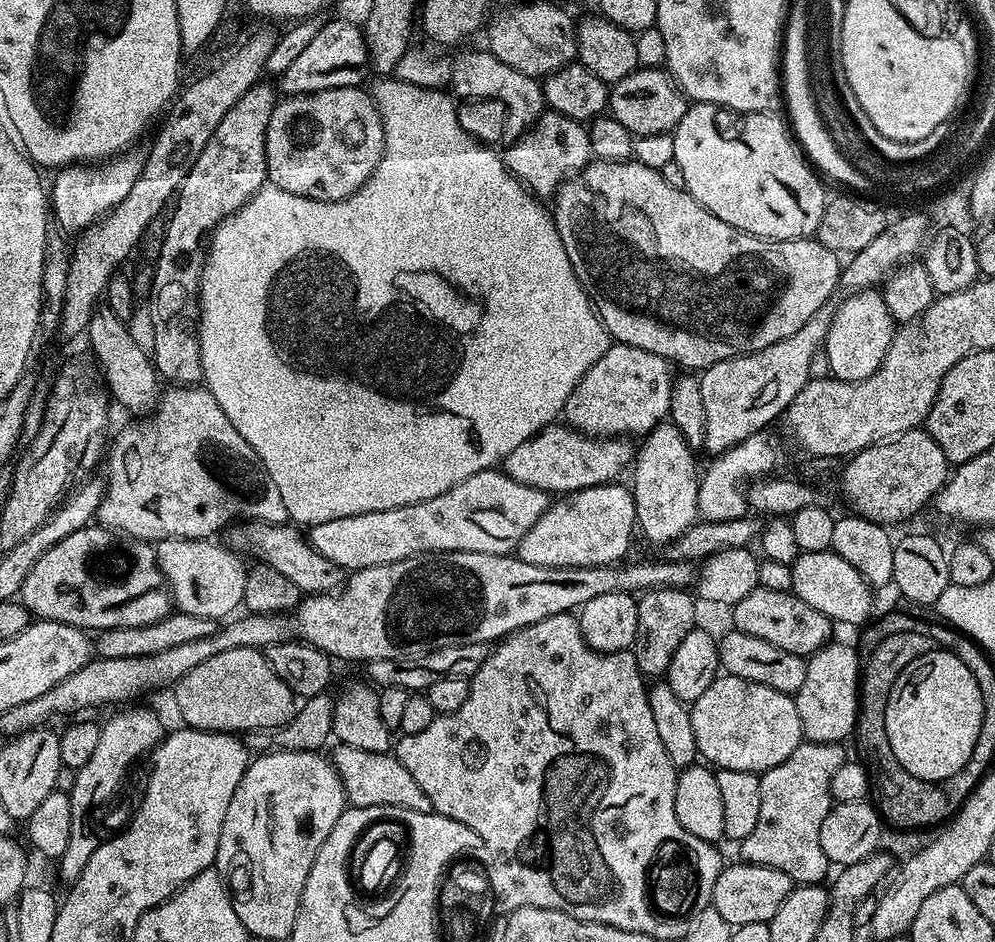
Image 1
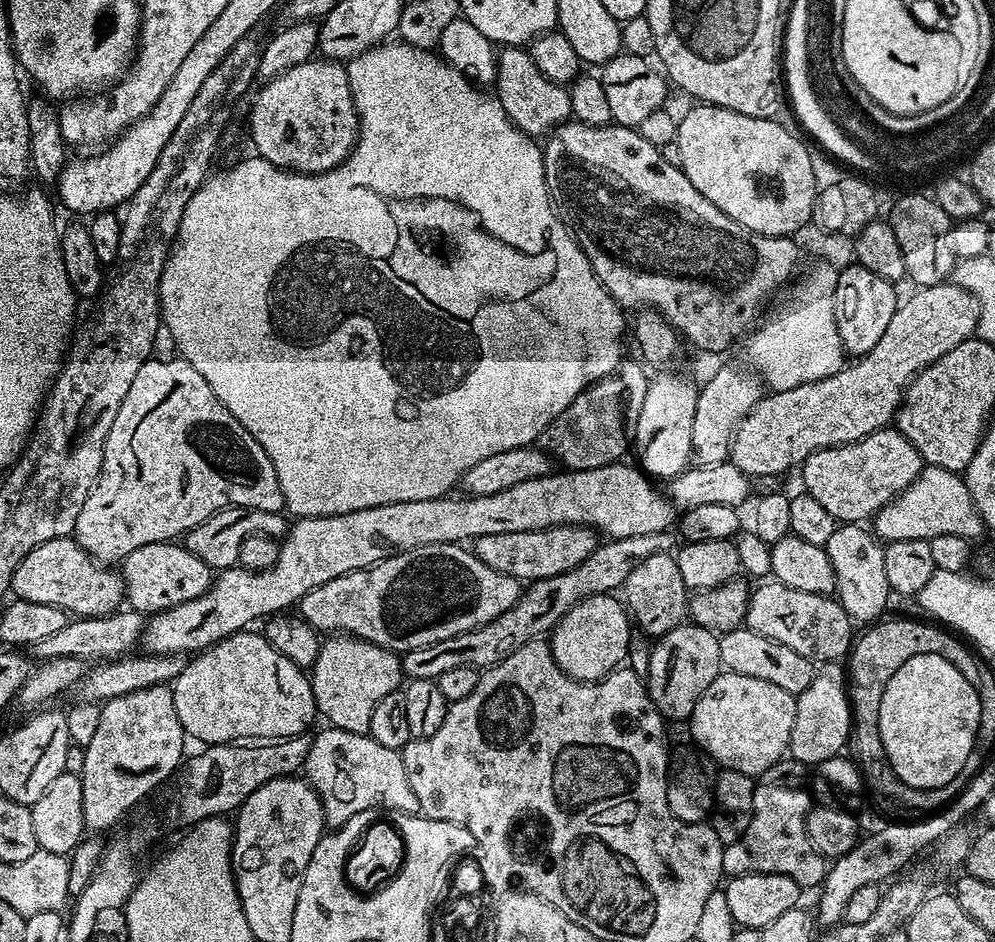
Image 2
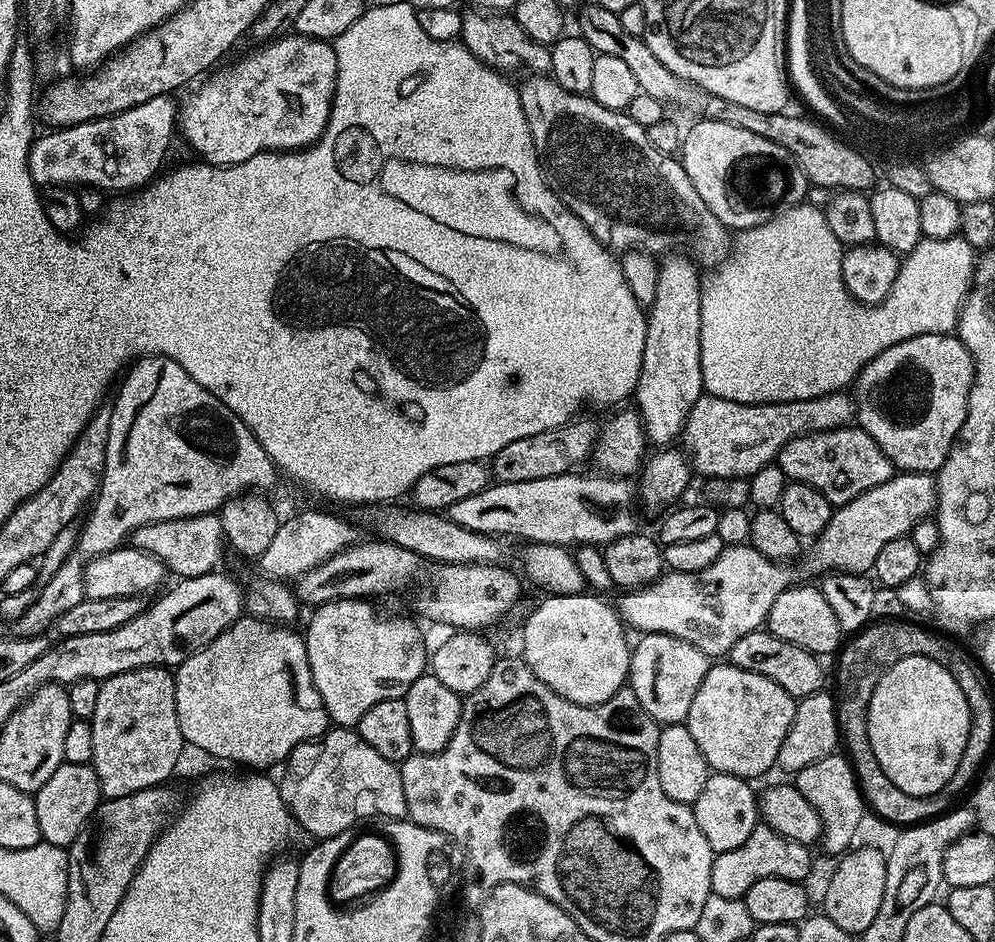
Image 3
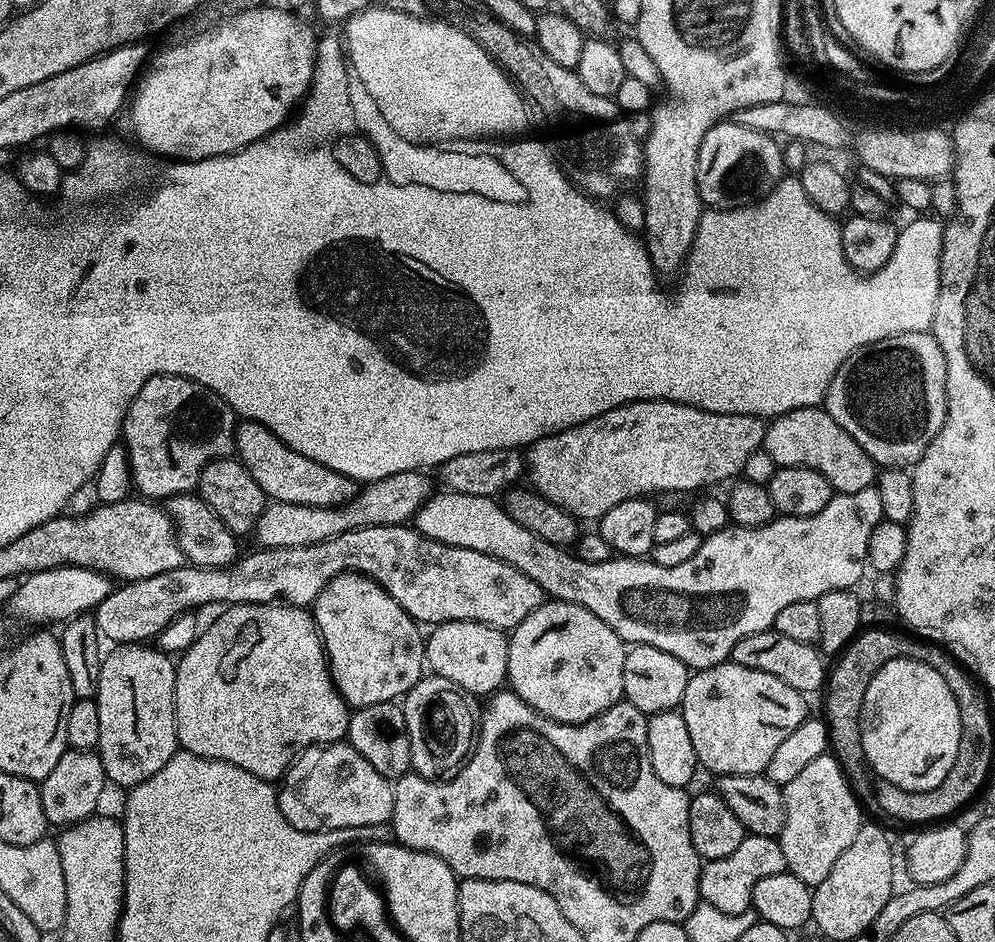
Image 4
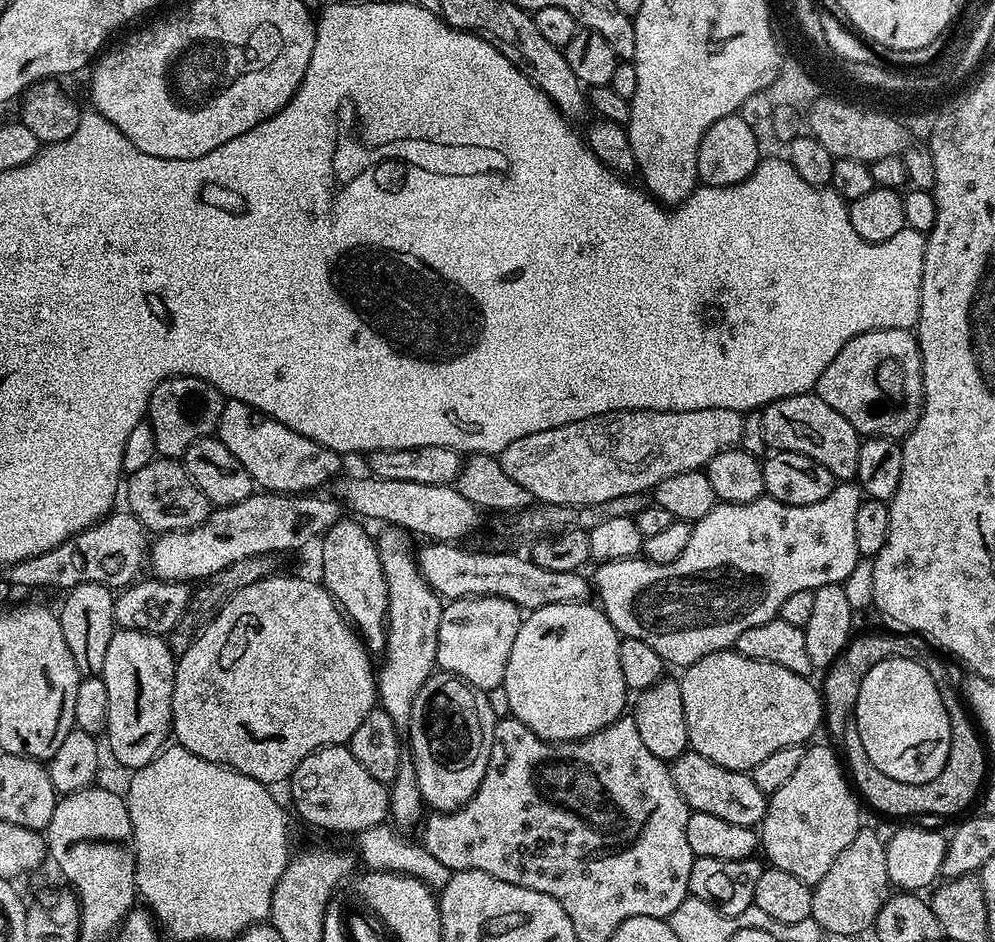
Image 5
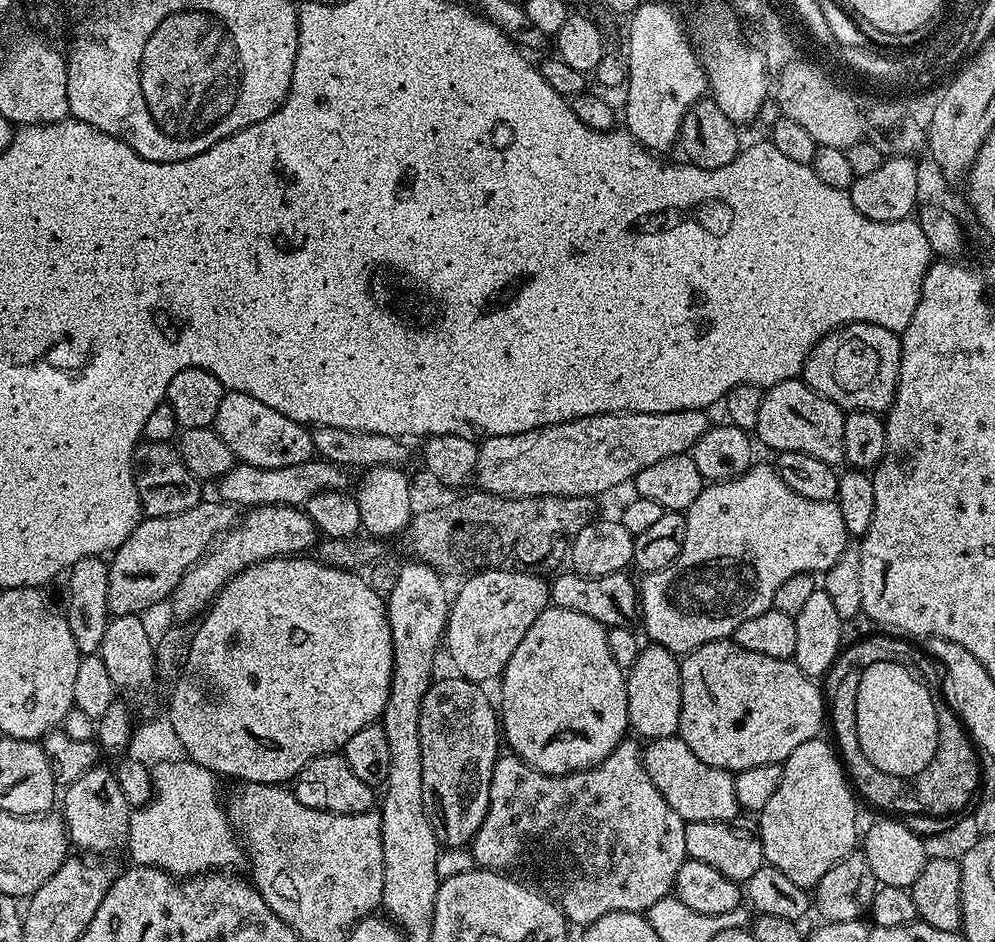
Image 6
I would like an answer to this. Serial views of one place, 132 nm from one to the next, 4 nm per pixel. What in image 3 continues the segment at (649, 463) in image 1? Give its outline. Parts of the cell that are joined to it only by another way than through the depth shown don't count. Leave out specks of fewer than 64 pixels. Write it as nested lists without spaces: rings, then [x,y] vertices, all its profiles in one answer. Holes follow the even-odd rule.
[[[672,254],[665,260],[659,265],[654,300],[646,312],[646,342],[634,393],[634,407],[644,423],[645,437],[656,446],[671,445],[672,439],[683,433],[694,402],[704,392],[700,362],[702,272],[696,261],[684,254]]]

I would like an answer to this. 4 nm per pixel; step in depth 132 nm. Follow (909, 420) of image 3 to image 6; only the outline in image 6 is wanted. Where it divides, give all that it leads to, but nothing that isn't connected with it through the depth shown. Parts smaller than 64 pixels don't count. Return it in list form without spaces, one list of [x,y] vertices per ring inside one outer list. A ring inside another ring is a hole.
[[[845,324],[817,342],[804,363],[802,379],[818,394],[853,412],[887,413],[900,373],[900,336],[877,324]]]

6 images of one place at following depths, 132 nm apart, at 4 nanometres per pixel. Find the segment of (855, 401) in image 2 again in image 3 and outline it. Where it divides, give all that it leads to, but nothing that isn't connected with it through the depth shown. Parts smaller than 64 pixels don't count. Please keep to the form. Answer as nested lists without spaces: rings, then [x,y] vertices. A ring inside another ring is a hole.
[[[843,391],[831,392],[809,400],[778,402],[777,404],[743,404],[717,396],[702,394],[690,410],[682,433],[692,467],[699,475],[714,478],[751,478],[762,466],[779,457],[782,446],[795,436],[821,432],[831,428],[846,428],[854,420],[854,400]]]

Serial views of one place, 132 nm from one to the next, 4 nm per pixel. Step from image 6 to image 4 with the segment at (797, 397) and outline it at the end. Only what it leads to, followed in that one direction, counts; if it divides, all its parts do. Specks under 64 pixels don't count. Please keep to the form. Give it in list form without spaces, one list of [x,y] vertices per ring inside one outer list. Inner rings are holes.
[[[801,406],[786,414],[773,415],[764,430],[762,450],[770,454],[779,467],[806,466],[818,470],[836,494],[873,487],[878,475],[878,466],[870,454],[866,454],[866,450],[862,450],[862,446],[858,446],[858,442],[820,406]]]

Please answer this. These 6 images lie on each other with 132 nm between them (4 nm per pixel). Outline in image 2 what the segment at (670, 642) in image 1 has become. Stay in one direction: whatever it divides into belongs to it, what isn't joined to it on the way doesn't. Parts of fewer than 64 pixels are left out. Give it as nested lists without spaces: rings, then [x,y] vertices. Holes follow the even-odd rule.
[[[659,552],[643,559],[626,578],[622,598],[635,625],[650,638],[659,638],[687,617],[690,589],[686,587],[671,553]]]

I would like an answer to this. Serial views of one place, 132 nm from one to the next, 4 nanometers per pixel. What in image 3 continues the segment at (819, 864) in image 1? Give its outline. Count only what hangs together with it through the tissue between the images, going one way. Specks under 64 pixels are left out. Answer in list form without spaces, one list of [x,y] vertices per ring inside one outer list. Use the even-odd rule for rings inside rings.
[[[757,823],[754,834],[738,846],[738,850],[726,850],[715,853],[712,857],[712,869],[710,870],[710,886],[712,894],[722,894],[722,898],[734,898],[743,900],[746,890],[754,886],[761,878],[786,878],[787,880],[803,881],[810,873],[814,856],[809,845],[799,844],[793,840],[787,840],[782,834],[778,834],[767,824]]]

